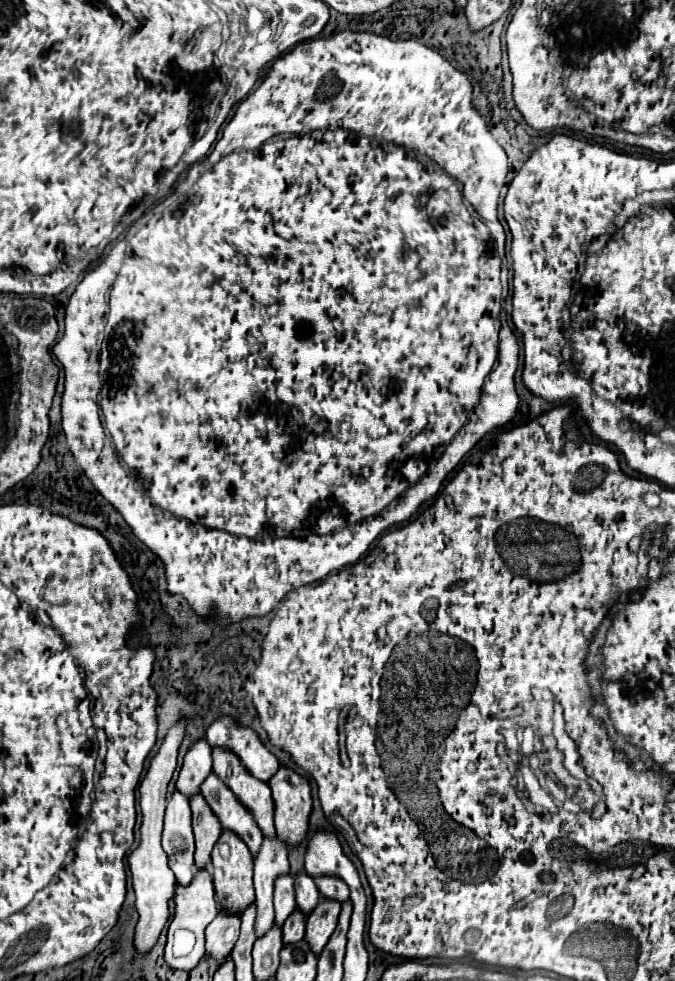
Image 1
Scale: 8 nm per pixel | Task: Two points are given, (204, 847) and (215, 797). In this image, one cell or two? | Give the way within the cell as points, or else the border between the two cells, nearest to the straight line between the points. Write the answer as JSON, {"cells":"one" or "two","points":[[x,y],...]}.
{"cells":"two","points":[[201,794],[210,806],[212,813],[218,818],[223,830]]}

